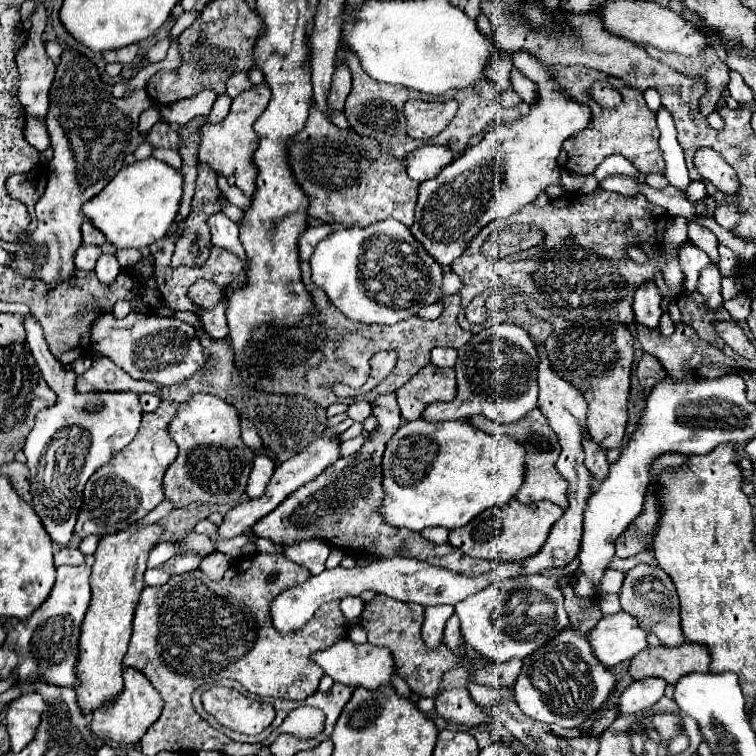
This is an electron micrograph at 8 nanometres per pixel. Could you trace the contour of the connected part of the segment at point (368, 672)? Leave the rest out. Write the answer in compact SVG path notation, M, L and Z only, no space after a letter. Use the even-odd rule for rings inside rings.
M343 640L343 642L333 644L327 650L315 652L313 660L335 682L349 684L349 686L363 686L367 690L379 690L379 686L391 684L391 678L395 674L395 660L393 660L389 648L379 648L373 644L355 644L351 640Z

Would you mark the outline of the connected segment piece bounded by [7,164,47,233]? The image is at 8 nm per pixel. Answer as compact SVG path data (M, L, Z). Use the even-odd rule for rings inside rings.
M39 164L37 168L33 168L33 172L13 174L7 180L9 196L23 202L31 216L31 225L28 226L27 233L31 233L37 228L35 205L45 190L45 180L47 180L47 164Z

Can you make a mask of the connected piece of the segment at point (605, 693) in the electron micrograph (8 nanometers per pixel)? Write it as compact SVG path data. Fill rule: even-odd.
M569 624L553 640L523 660L523 668L513 690L519 708L529 718L573 730L583 726L591 718L591 712L595 714L601 710L615 686L615 674L595 658L589 646L589 636L577 632L577 628L571 628Z

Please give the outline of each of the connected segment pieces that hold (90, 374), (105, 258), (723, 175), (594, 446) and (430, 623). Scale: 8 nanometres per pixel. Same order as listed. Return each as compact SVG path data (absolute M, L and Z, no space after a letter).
M99 358L93 366L77 378L79 392L149 392L147 380L133 380L109 358Z
M101 254L99 256L97 266L95 266L95 274L103 284L111 284L119 272L121 272L121 266L113 254Z
M699 148L695 154L695 166L699 174L713 182L725 194L737 194L739 182L733 168L713 150L713 148Z
M583 432L583 450L585 450L585 466L587 470L601 482L605 480L607 472L609 472L609 462L605 458L605 448L601 448L597 442L593 442L593 438L589 436L589 432Z
M427 606L421 636L429 648L435 648L443 640L445 620L453 614L453 606Z

